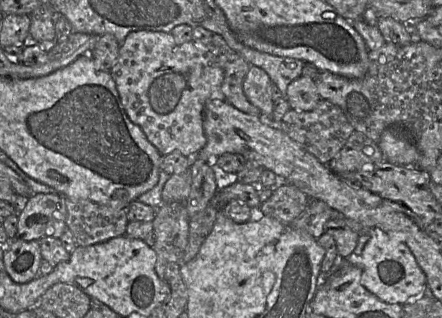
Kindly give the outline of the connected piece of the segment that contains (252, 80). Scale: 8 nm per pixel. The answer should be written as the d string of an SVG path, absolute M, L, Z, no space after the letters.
M251 65L243 81L243 92L248 101L258 108L265 120L270 120L274 102L270 97L272 81L268 74L257 66Z

